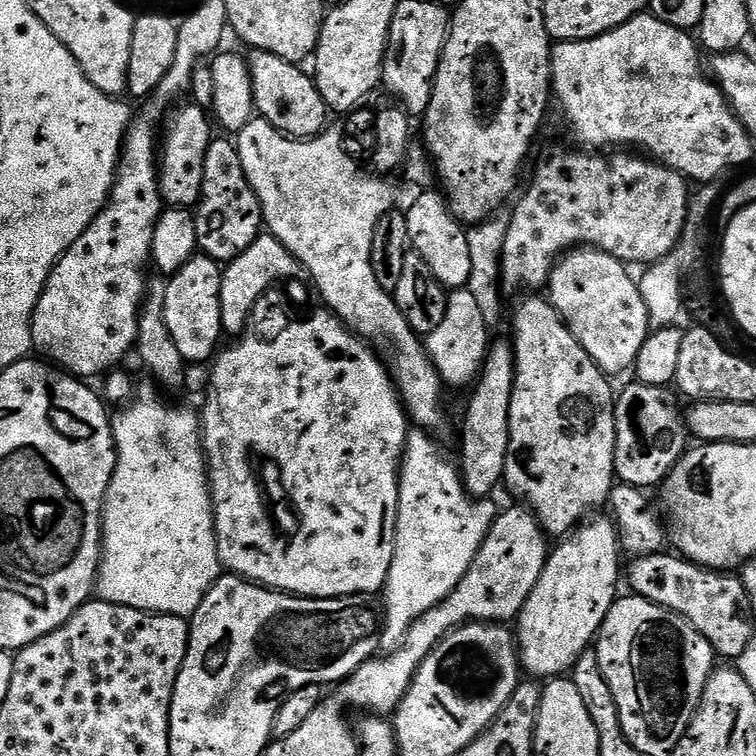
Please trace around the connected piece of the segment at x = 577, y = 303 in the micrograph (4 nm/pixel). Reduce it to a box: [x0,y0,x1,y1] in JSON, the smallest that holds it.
[546,246,650,374]

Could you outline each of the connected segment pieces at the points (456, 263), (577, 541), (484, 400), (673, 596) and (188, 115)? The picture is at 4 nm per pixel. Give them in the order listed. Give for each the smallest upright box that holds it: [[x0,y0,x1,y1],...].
[[406,191,471,290],[514,519,622,678],[458,343,514,498],[626,550,754,661],[158,102,214,210]]

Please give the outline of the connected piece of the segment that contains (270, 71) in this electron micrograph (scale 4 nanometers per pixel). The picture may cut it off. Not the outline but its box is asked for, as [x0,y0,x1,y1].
[251,51,330,140]

